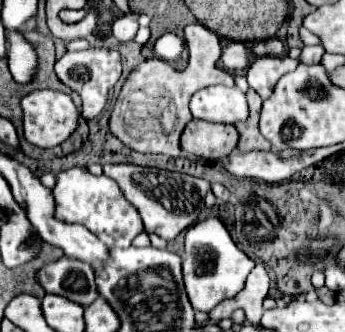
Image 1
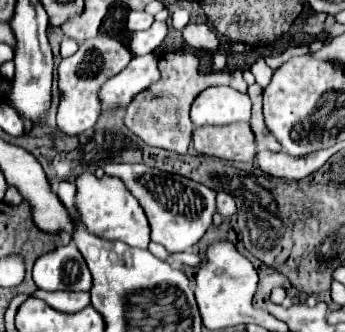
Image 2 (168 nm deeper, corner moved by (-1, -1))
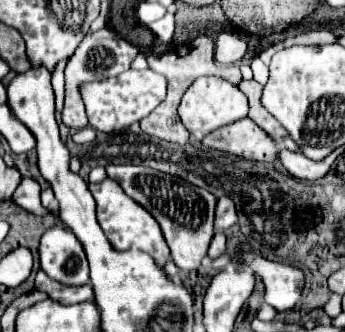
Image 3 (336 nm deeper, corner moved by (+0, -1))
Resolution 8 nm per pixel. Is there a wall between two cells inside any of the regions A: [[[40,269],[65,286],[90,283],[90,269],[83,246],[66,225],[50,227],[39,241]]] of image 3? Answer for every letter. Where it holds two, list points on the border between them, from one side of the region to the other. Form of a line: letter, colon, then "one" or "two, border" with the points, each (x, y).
A: one

